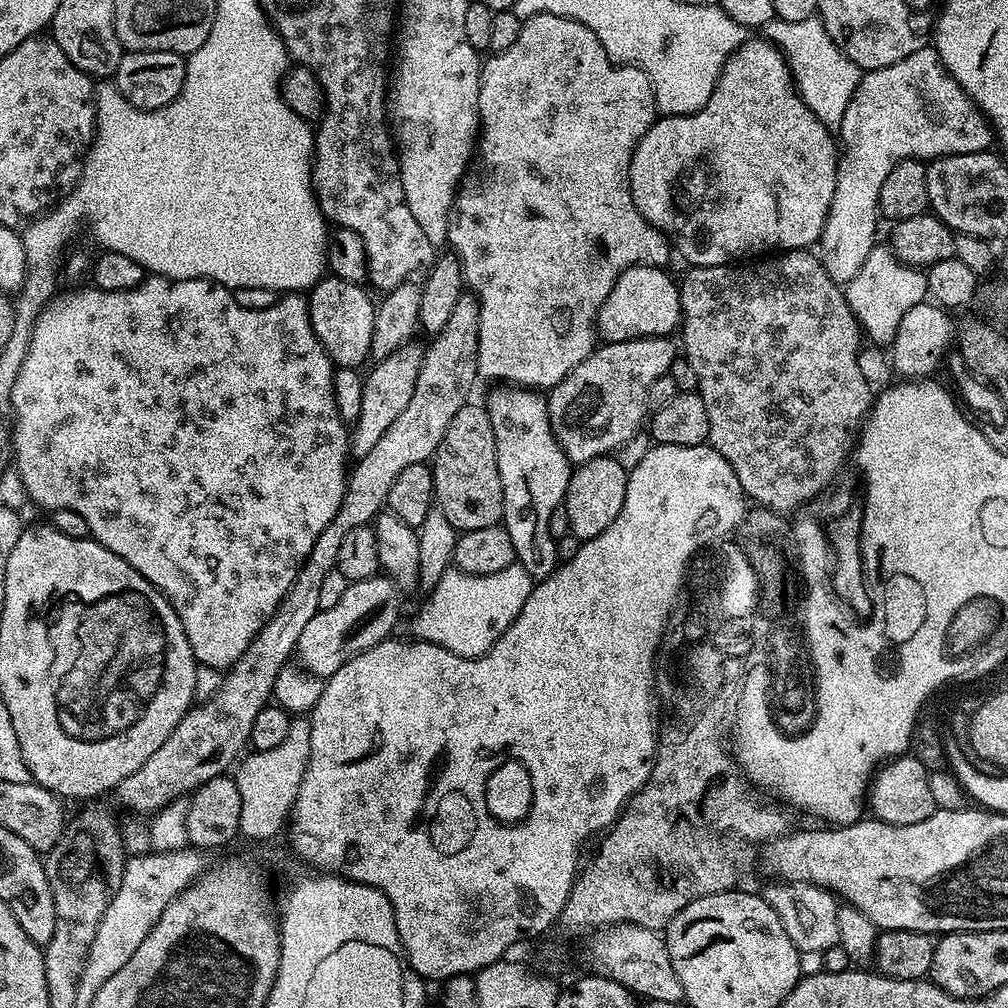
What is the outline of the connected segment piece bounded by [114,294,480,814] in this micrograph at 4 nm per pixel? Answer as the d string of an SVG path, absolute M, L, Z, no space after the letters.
M464 294L458 298L446 326L431 337L432 345L424 348L422 370L418 370L418 382L406 410L398 414L398 419L374 445L374 450L359 457L351 467L338 514L334 514L326 530L318 534L306 562L300 567L276 613L269 618L266 626L262 626L254 642L246 646L246 654L242 654L242 658L238 658L238 662L223 673L219 690L200 702L204 704L197 703L189 708L182 722L174 726L170 738L166 738L166 742L162 742L162 746L158 746L158 750L154 750L154 754L150 754L150 758L134 770L134 774L130 774L130 778L122 778L122 782L118 782L114 797L122 807L132 811L129 813L158 813L170 801L187 797L210 782L210 778L225 775L241 759L242 753L249 747L250 729L254 726L254 718L258 718L258 710L269 707L276 691L278 674L291 661L288 659L293 659L298 638L302 638L302 629L309 624L310 618L314 618L314 614L320 612L318 590L326 574L336 567L342 541L350 535L350 530L371 525L385 511L390 486L394 486L398 474L402 474L406 466L431 461L454 414L458 414L458 410L473 399L472 387L478 381L479 317L480 301L475 296Z

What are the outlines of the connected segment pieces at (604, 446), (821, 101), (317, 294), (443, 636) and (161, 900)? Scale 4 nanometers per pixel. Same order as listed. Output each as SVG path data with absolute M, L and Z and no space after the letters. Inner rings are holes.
M643 336L626 342L601 343L562 382L547 393L548 417L554 438L573 465L615 453L628 444L646 424L646 401L650 386L669 375L678 348L666 336Z
M779 18L772 21L766 28L767 39L779 48L785 60L788 61L788 69L792 72L792 78L796 82L796 90L801 98L810 106L814 115L830 130L839 129L842 122L842 114L846 114L846 106L850 106L850 98L860 81L862 70L830 38L824 23L818 18L803 20L802 22L786 22Z
M328 274L317 282L307 293L308 313L310 314L310 323L314 334L322 342L322 346L328 351L328 356L332 359L333 365L341 368L361 367L360 363L370 356L370 338L374 334L374 314L376 313L376 304L374 300L364 293L365 289L361 285L343 280L337 276Z
M513 562L506 566L506 570L498 570L498 574L482 574L471 576L461 572L459 568L452 566L442 578L427 593L428 601L416 612L412 620L411 635L418 640L424 640L427 644L442 646L454 654L464 657L466 660L473 660L475 656L485 656L498 642L498 638L518 618L526 598L530 598L534 587L534 581L528 571L519 562Z
M189 846L173 852L149 852L147 856L128 856L124 865L122 882L118 886L116 896L106 906L106 914L102 914L102 922L98 922L98 930L94 934L94 942L90 946L90 954L86 966L82 970L78 1005L91 1001L97 988L112 977L112 973L122 970L134 950L142 946L142 938L150 934L154 922L162 918L162 910L170 906L170 902L182 890L186 890L205 871L206 863L197 849Z

